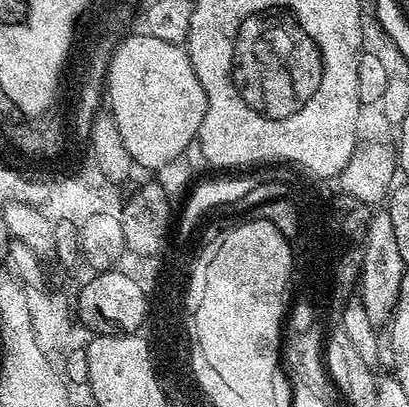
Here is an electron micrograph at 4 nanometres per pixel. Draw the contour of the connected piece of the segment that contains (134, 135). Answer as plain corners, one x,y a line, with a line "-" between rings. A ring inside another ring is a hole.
146,33
129,34
110,61
106,99
116,119
122,145
137,168
155,169
174,161
200,133
206,93
194,73
187,50
179,43
158,41

